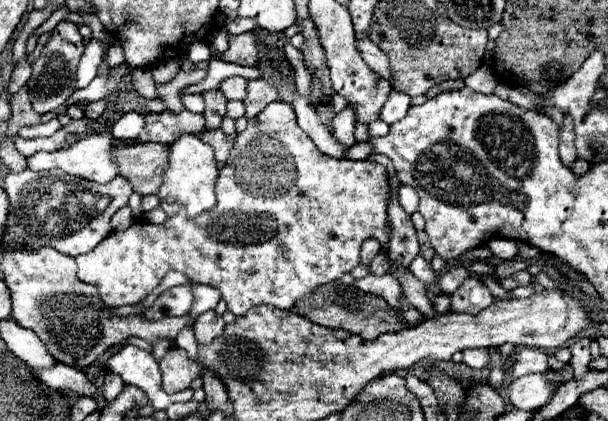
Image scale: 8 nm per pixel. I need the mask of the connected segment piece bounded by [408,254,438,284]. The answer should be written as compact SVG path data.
M422 254L416 256L416 260L412 260L412 264L408 266L408 270L410 270L418 280L422 280L424 284L436 284L436 280L438 280L438 274L432 272L430 262L424 260Z

